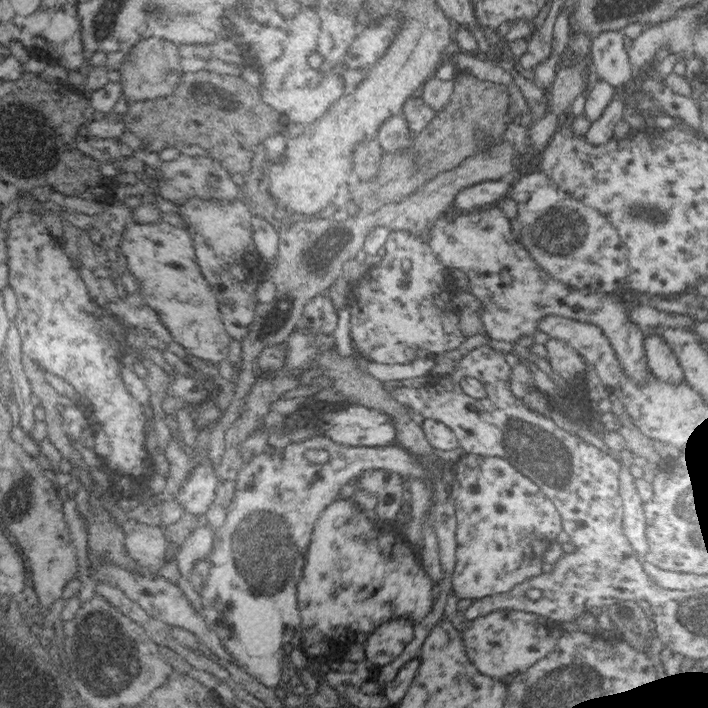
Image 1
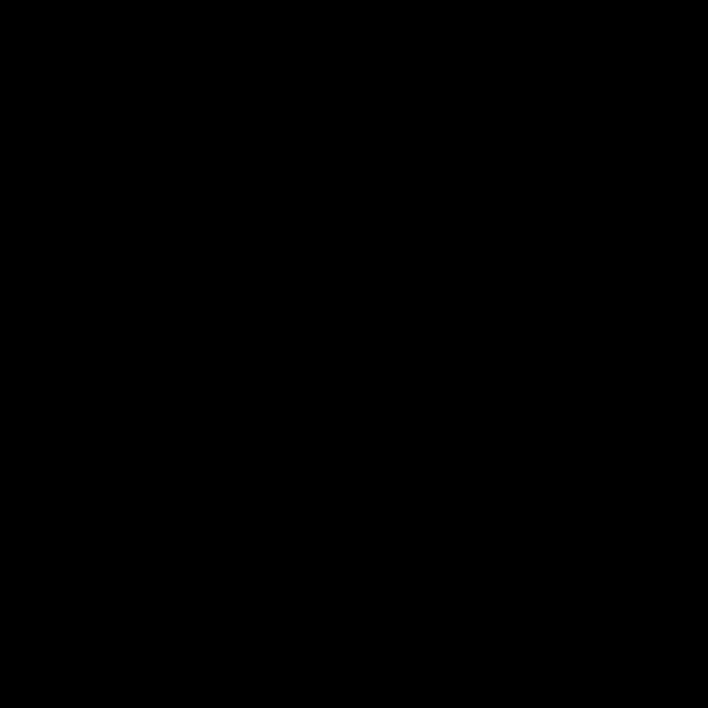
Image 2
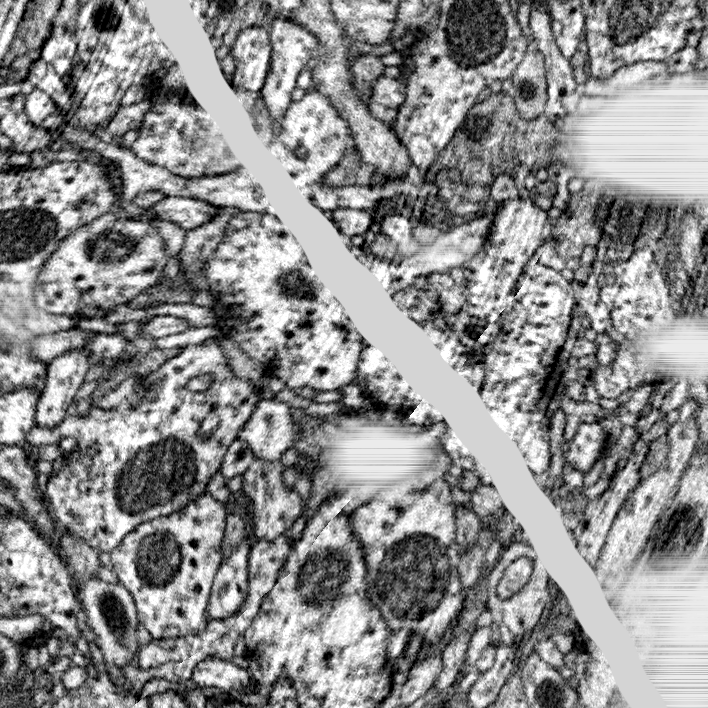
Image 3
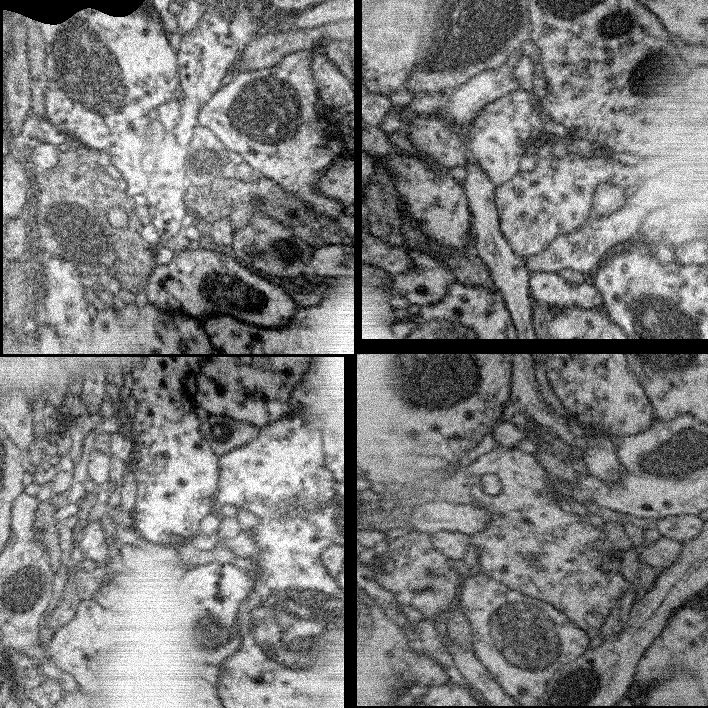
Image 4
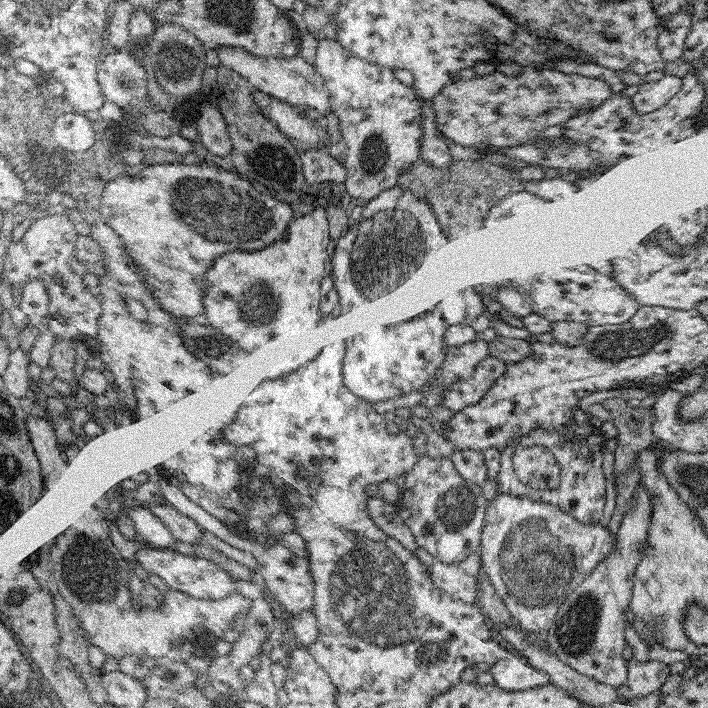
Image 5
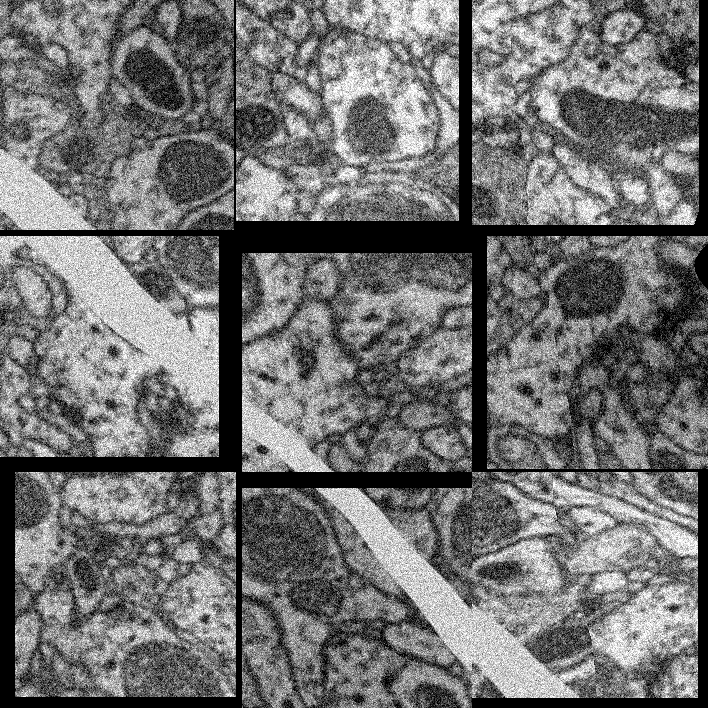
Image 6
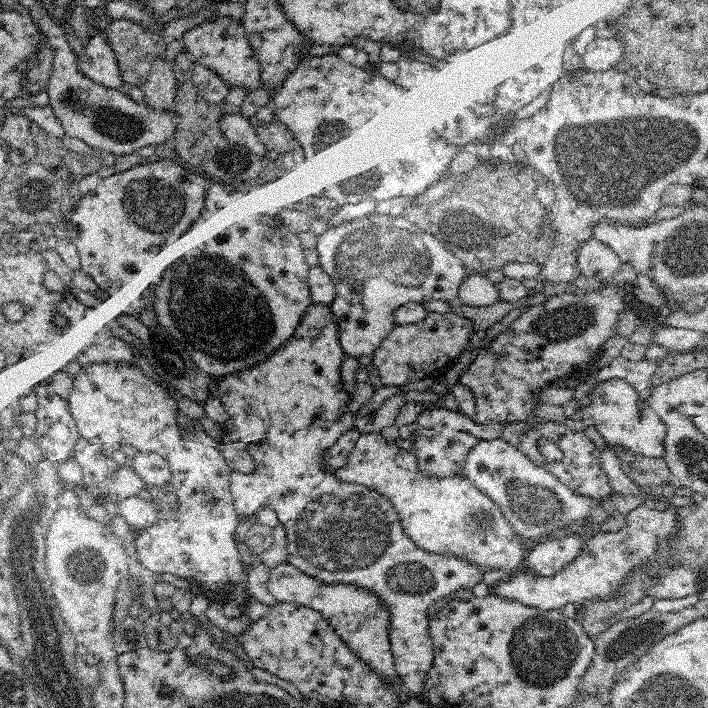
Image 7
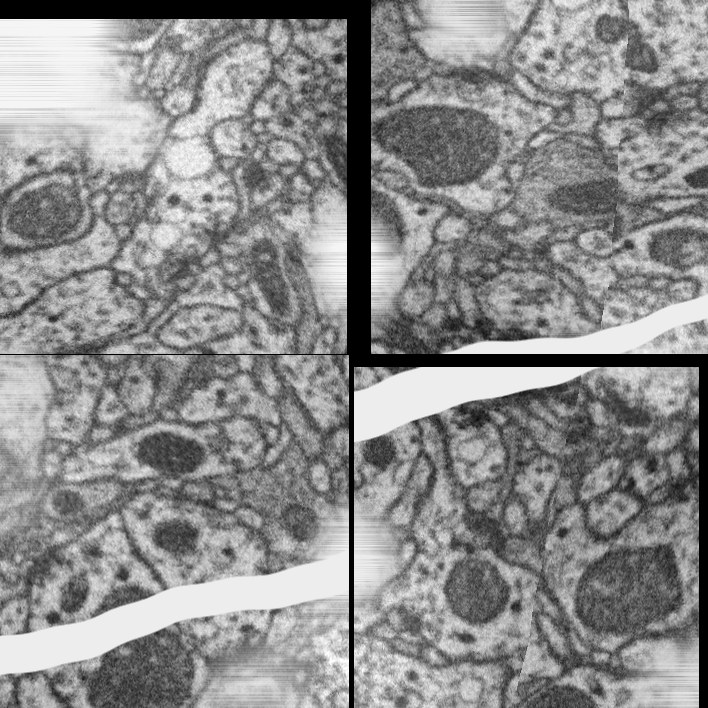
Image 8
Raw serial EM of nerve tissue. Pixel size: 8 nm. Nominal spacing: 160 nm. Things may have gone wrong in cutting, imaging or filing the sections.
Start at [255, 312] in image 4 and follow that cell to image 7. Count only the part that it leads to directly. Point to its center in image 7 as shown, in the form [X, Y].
[123, 230]

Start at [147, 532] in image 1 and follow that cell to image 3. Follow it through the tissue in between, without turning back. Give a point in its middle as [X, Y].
[519, 615]

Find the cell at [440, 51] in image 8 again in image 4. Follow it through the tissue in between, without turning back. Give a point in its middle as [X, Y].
[584, 248]

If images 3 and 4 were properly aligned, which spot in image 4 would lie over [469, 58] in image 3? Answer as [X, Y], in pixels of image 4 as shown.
[271, 137]

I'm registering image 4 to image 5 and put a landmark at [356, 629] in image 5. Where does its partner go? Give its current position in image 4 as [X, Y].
[262, 654]

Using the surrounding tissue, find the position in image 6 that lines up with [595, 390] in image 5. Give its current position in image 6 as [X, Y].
[589, 347]

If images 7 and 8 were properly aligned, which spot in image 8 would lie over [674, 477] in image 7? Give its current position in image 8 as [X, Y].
[432, 515]

